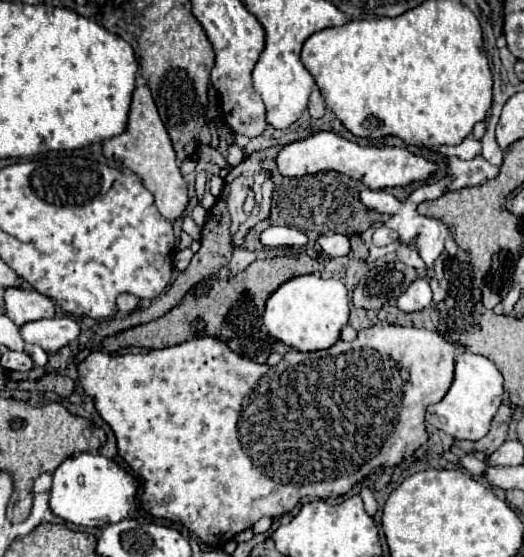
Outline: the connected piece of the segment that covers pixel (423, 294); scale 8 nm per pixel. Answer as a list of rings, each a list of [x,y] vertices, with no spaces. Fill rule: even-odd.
[[[418,278],[398,298],[398,308],[404,312],[416,312],[416,310],[422,310],[424,306],[428,306],[430,302],[432,302],[432,288],[430,288],[428,280]]]

